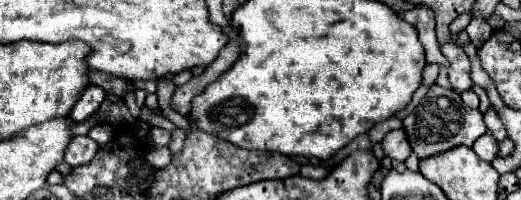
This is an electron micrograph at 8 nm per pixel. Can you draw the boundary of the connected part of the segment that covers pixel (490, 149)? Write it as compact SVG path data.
M485 134L483 138L477 138L477 140L475 140L473 150L475 150L475 154L477 154L481 160L493 162L495 156L497 156L499 144L497 144L497 140L495 140L491 134Z

